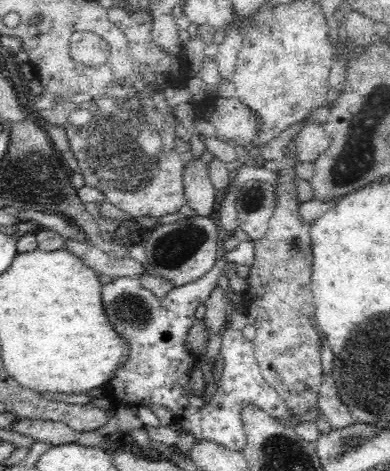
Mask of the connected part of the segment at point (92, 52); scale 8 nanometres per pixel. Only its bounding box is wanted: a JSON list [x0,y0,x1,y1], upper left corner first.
[71,31,112,68]

